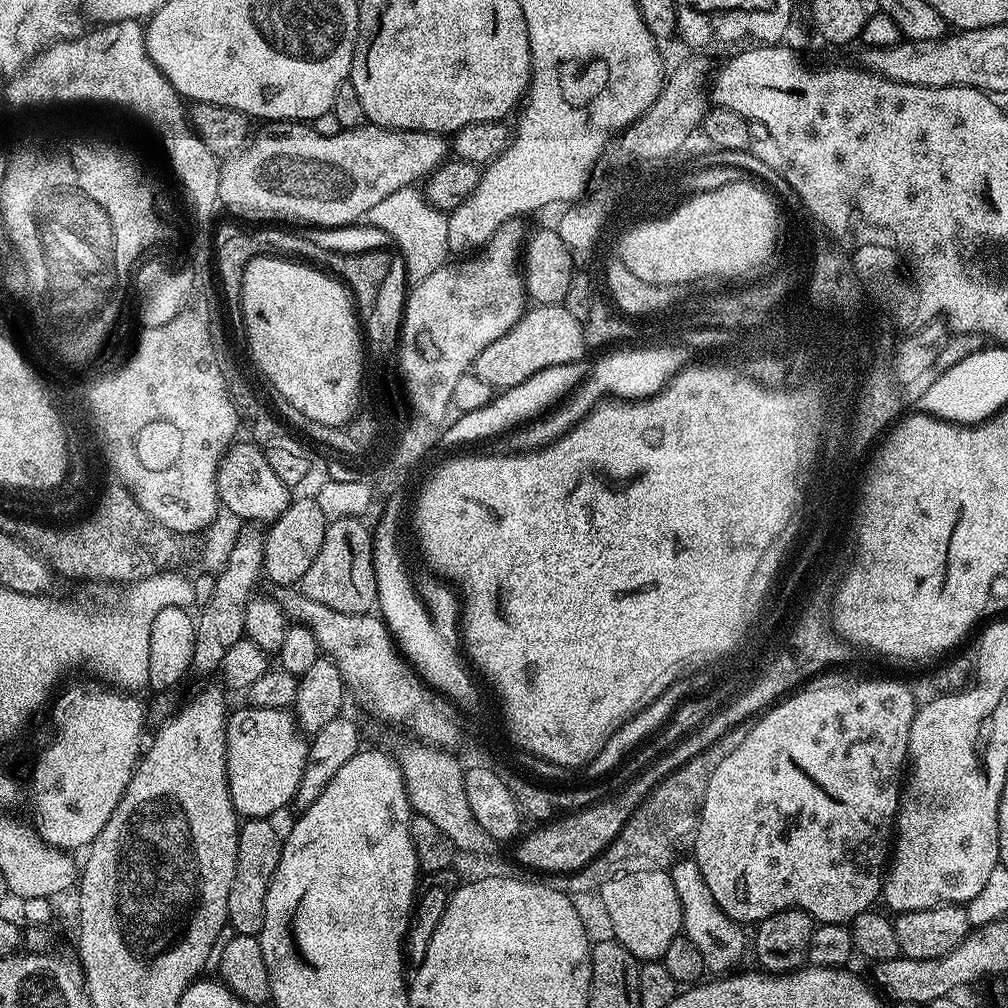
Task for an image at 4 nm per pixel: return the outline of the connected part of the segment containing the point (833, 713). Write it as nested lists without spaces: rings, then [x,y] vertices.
[[[864,678],[863,685],[864,688],[852,688],[852,692],[808,692],[808,696],[801,696],[798,690],[793,691],[787,698],[771,705],[752,724],[745,740],[718,765],[718,770],[714,770],[702,802],[694,858],[698,862],[698,870],[702,870],[702,878],[706,878],[706,886],[710,886],[710,894],[714,894],[714,902],[722,906],[731,920],[752,926],[787,908],[801,908],[811,914],[813,921],[821,924],[847,925],[858,914],[869,911],[875,900],[881,899],[882,881],[894,840],[896,814],[900,810],[902,777],[909,763],[910,726],[916,717],[918,700],[912,697],[906,685],[896,680]]]

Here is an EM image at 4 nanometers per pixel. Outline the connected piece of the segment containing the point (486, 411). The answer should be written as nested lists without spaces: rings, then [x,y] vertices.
[[[584,360],[566,362],[558,366],[546,366],[546,370],[538,370],[538,374],[530,374],[526,382],[518,382],[518,386],[510,386],[499,394],[493,395],[492,400],[486,402],[486,406],[480,407],[473,414],[464,415],[461,425],[449,423],[447,429],[443,429],[442,436],[451,446],[472,444],[475,440],[488,440],[491,436],[499,438],[519,428],[521,424],[535,420],[555,408],[565,396],[583,384],[589,371],[589,365]]]

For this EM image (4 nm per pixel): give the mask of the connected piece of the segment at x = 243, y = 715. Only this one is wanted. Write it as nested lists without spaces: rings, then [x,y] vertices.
[[[243,706],[227,717],[226,770],[232,805],[244,818],[272,818],[296,799],[302,770],[306,770],[309,741],[305,739],[291,711],[282,708]]]

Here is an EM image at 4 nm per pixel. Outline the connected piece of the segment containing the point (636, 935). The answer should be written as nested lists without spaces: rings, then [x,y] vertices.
[[[641,873],[638,876],[625,877],[612,881],[604,890],[604,899],[612,915],[607,923],[612,926],[611,935],[637,961],[660,960],[670,947],[670,942],[681,935],[684,927],[682,906],[678,890],[674,890],[672,873],[661,876],[659,873]]]

